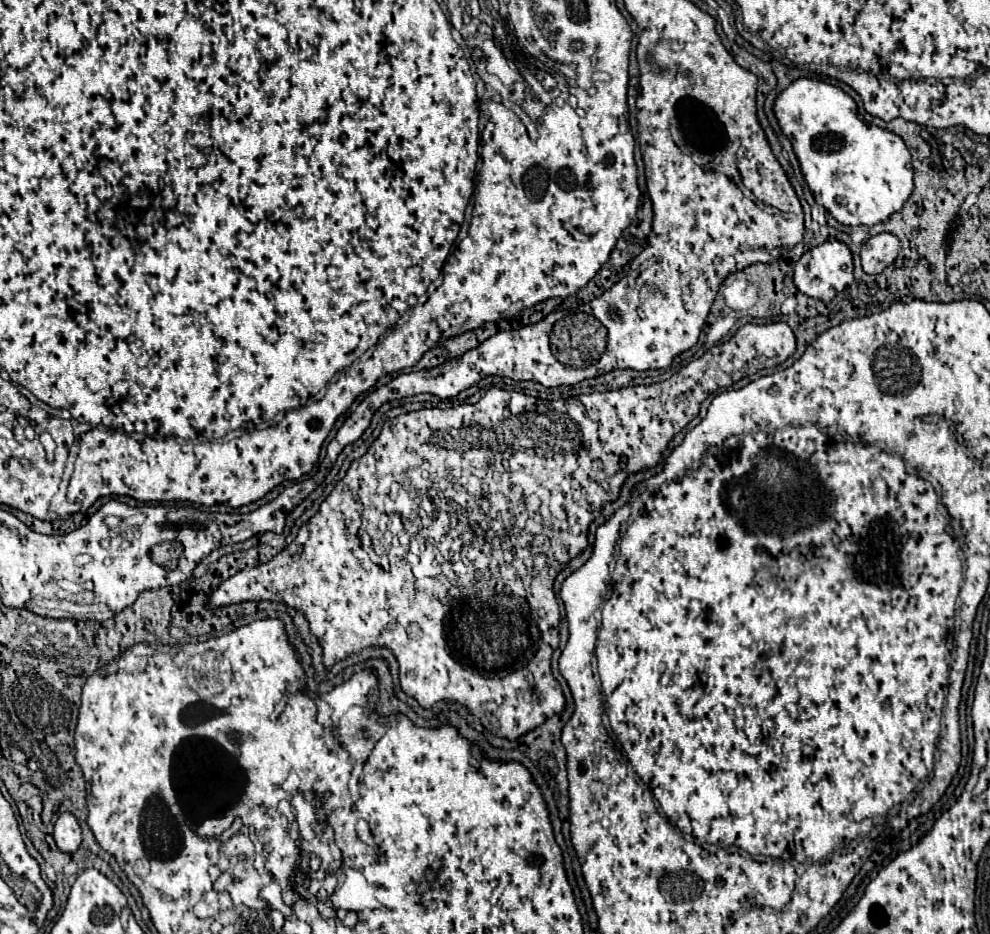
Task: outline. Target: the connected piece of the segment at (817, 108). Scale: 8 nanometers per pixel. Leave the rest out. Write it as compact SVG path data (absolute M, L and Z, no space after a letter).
M798 77L774 101L774 115L790 139L800 161L802 175L818 205L826 207L830 215L842 225L876 225L886 221L894 211L900 211L912 193L912 157L904 141L876 125L868 125L858 117L858 107L850 95L826 81Z

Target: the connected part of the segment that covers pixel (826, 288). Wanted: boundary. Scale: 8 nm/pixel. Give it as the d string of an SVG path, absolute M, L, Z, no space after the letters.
M826 241L814 249L810 249L808 253L804 253L800 257L800 261L794 265L794 285L798 287L798 291L802 291L808 297L820 299L820 301L830 301L834 299L836 293L840 293L842 289L846 289L852 281L852 253L848 249L846 243L842 241Z

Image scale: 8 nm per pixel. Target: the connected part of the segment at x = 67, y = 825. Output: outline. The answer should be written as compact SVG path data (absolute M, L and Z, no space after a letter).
M62 813L54 825L54 841L62 853L74 853L80 847L82 833L72 813Z

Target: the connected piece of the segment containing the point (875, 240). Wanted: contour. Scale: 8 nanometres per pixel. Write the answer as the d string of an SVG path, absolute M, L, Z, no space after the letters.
M880 233L870 237L860 251L862 269L866 273L882 273L898 255L900 241L892 233Z

